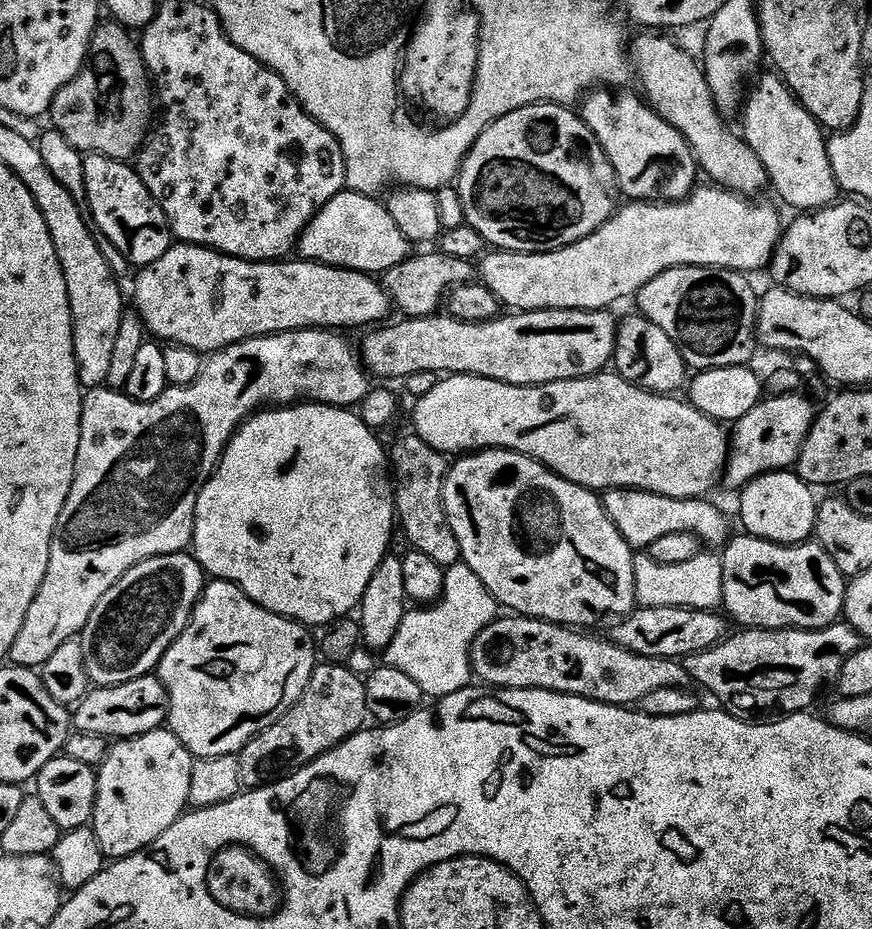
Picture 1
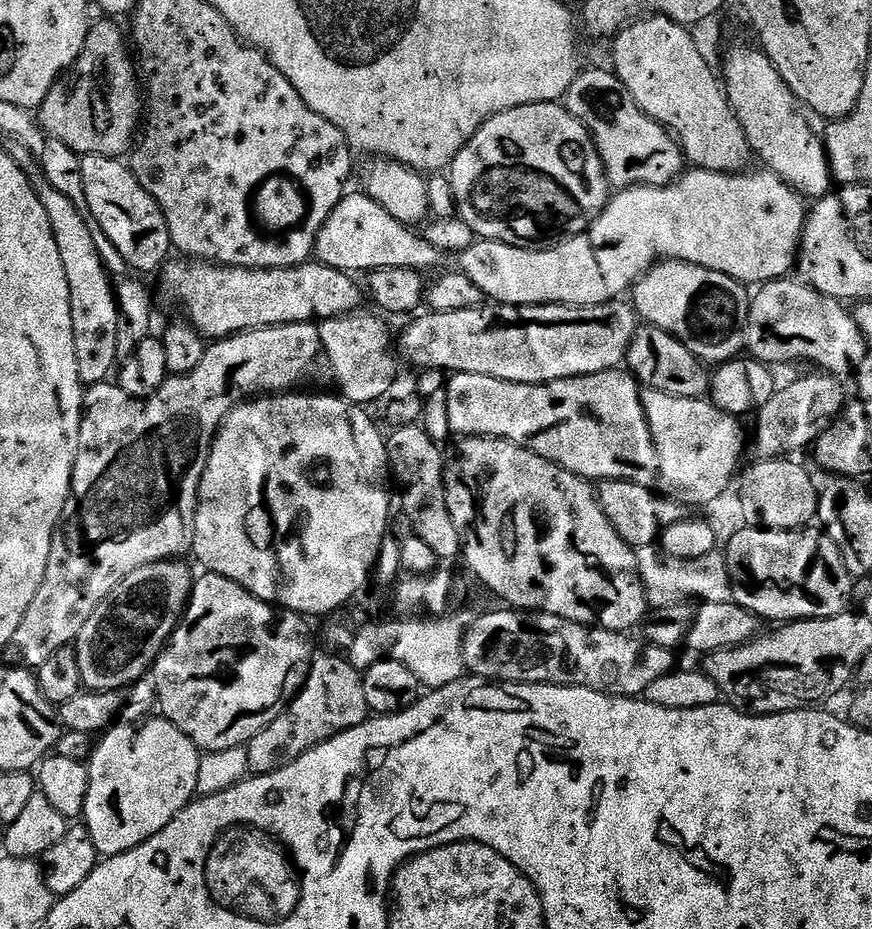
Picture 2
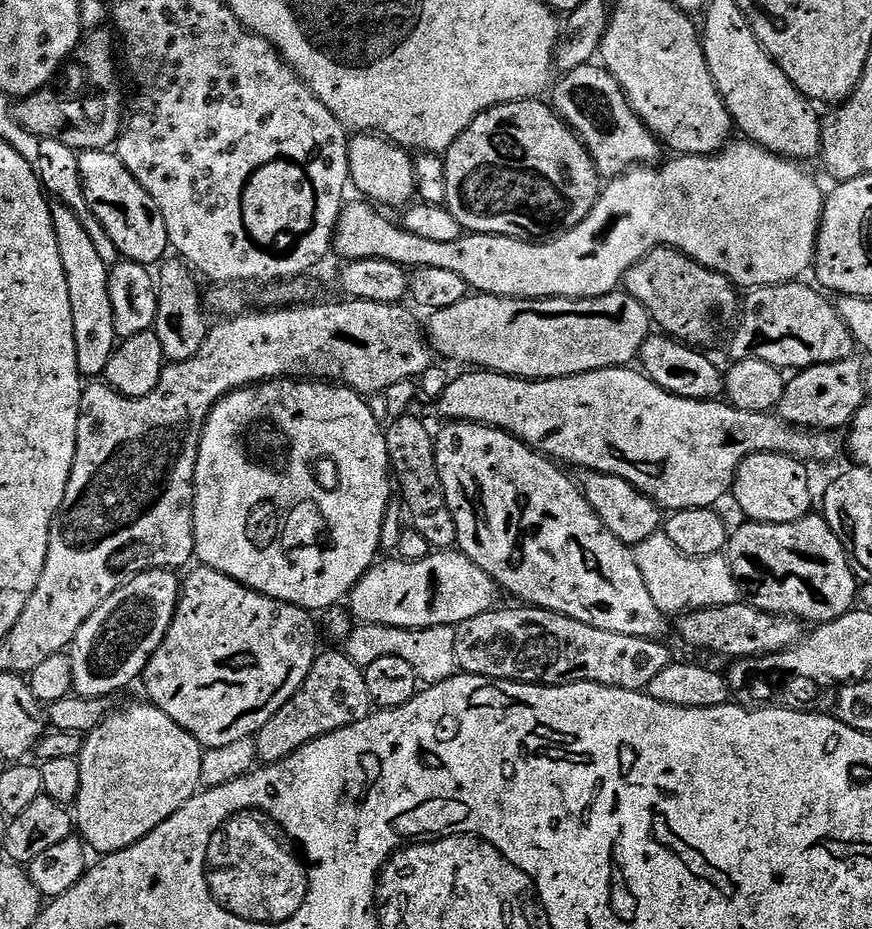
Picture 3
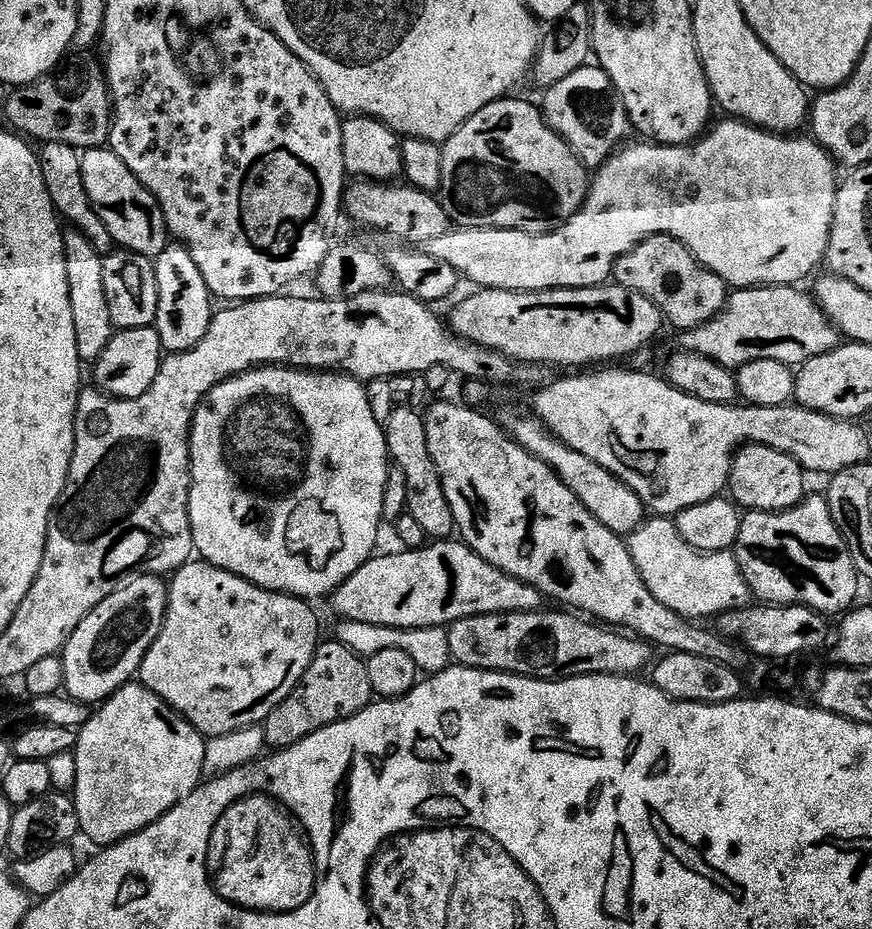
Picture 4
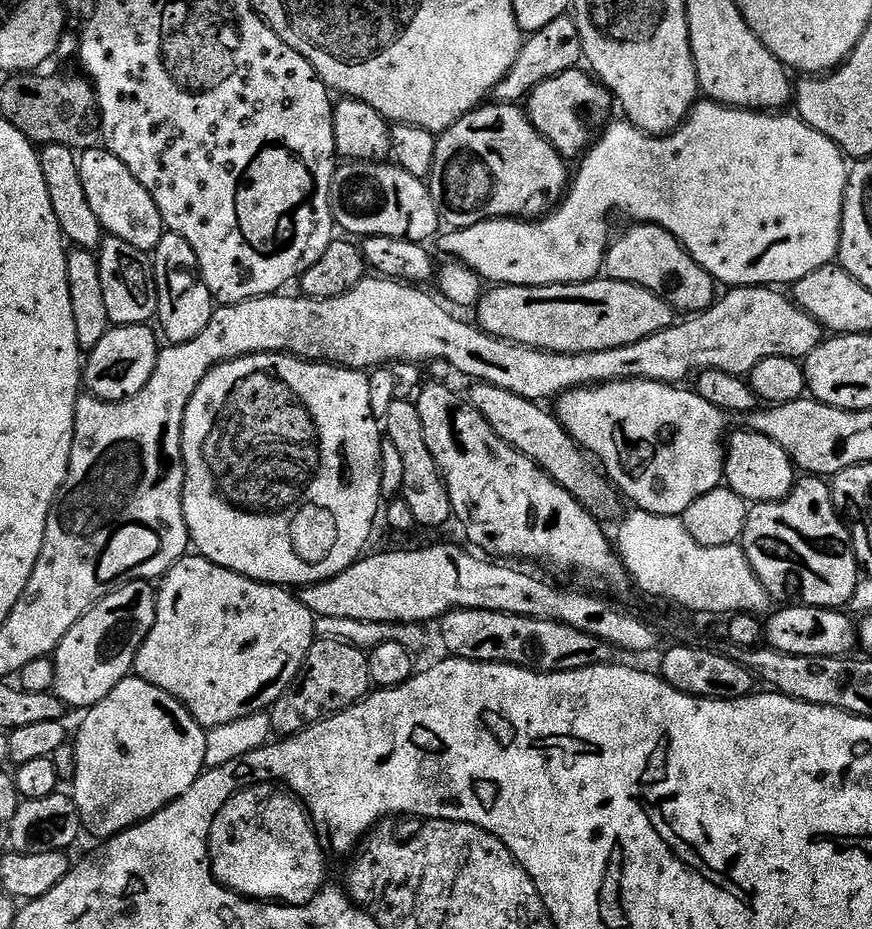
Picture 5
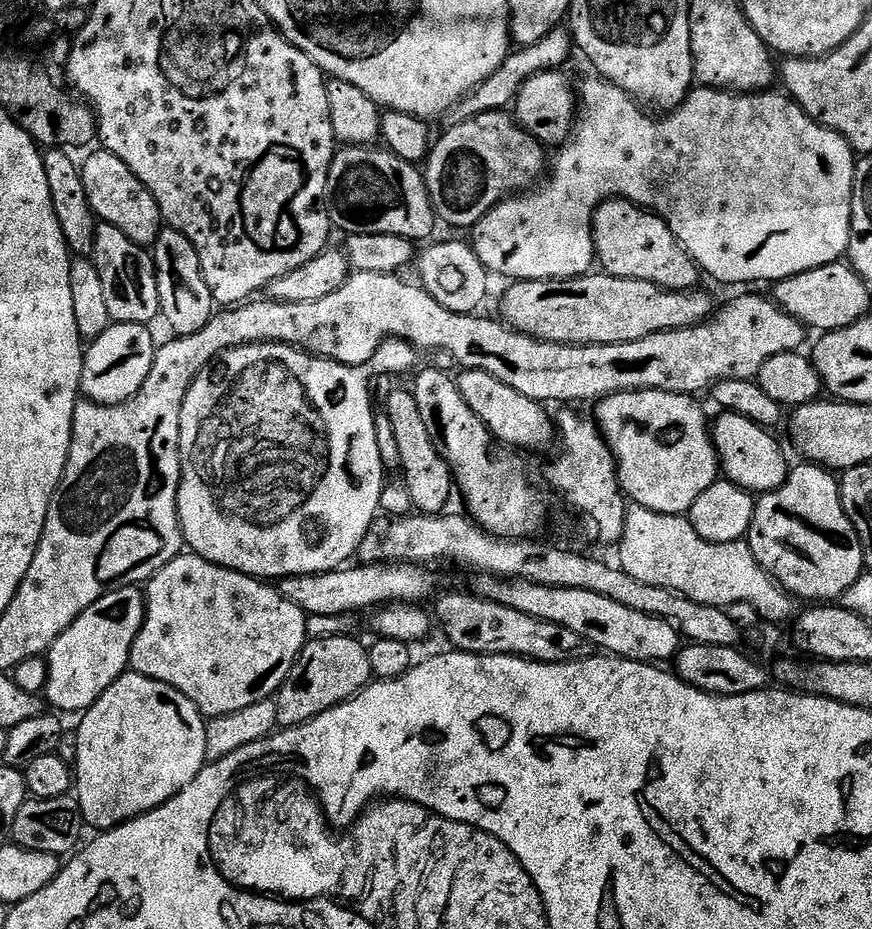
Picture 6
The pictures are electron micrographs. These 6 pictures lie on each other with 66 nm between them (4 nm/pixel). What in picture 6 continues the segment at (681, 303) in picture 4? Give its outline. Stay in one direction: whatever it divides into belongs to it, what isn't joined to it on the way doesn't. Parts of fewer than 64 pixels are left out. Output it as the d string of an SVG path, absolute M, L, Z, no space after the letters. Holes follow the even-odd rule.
M604 200L592 219L592 237L596 247L596 260L603 275L626 278L638 282L654 282L654 286L668 292L691 292L702 280L702 273L690 254L674 238L670 226L660 216L646 208L639 208L629 200Z

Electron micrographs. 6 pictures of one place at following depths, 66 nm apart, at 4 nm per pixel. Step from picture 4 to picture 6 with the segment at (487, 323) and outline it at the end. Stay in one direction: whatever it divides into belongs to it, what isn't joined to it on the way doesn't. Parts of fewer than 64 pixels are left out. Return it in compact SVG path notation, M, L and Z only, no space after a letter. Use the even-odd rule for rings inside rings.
M603 274L575 276L573 280L521 280L507 287L499 312L504 323L536 340L555 344L638 342L650 334L701 324L714 312L711 298L701 290L668 292L654 282Z

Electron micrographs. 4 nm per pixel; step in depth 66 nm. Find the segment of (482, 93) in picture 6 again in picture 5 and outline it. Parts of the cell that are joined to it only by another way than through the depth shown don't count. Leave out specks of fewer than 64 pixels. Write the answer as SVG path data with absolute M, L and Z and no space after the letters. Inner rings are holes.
M565 14L554 18L554 22L542 26L542 30L531 33L525 39L514 66L510 66L506 78L502 78L502 82L498 82L494 93L495 103L520 104L527 101L528 95L542 82L563 72L569 72L572 68L577 67L581 60L580 35L575 15Z

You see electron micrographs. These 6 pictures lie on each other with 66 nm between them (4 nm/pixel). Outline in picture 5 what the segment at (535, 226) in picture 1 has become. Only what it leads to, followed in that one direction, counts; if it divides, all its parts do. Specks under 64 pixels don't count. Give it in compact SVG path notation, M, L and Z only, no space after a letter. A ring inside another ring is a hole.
M488 102L439 133L430 187L441 221L452 230L469 228L487 220L543 218L564 199L570 187L570 168L568 172L567 167L564 157L538 134L520 104Z

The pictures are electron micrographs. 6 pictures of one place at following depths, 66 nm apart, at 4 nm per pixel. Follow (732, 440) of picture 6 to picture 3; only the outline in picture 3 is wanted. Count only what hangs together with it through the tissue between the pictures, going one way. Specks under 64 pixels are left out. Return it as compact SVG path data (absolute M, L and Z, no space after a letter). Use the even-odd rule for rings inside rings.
M753 452L740 463L732 484L731 499L736 499L745 521L757 524L798 522L813 511L812 488L808 485L805 461L777 452Z

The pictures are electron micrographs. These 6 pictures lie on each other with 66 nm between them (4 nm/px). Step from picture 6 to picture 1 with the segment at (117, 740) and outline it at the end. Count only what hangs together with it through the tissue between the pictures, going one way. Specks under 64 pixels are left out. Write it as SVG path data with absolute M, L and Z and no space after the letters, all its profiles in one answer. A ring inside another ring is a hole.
M167 727L155 728L153 732L133 736L130 740L120 740L109 747L96 774L96 805L90 825L102 854L109 861L121 860L150 847L167 828L174 826L178 817L184 815L189 807L193 759L190 749L182 746Z

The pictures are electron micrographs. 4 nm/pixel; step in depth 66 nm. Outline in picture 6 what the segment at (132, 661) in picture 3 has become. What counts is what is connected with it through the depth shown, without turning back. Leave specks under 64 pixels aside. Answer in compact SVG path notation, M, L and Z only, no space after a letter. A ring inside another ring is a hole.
M139 587L107 592L53 642L46 653L48 684L43 695L57 713L87 712L119 676L129 671L134 638L144 625L145 607L146 596Z

